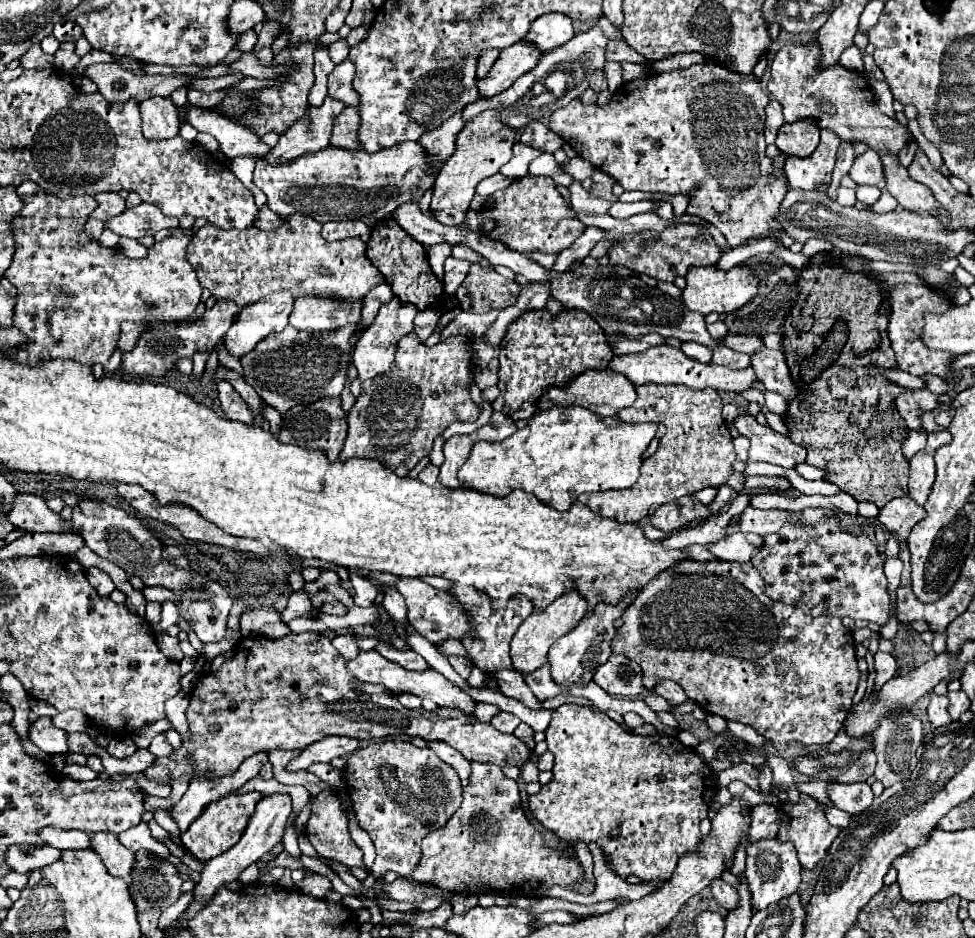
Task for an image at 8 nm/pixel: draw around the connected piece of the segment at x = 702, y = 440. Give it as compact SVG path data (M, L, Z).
M677 384L637 386L637 400L629 408L623 408L617 416L619 420L665 424L667 432L659 440L657 452L643 460L641 476L631 488L581 494L577 500L605 518L615 518L617 522L637 522L645 518L651 508L673 502L707 486L723 486L733 474L735 450L727 424L721 418L721 408L723 402L717 390L691 390Z

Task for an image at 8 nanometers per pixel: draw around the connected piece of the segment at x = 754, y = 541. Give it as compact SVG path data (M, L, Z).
M733 532L725 538L721 538L715 544L707 544L707 550L717 556L719 560L731 560L731 562L749 562L749 558L755 554L755 550L763 544L763 538L757 534L745 534L745 532Z

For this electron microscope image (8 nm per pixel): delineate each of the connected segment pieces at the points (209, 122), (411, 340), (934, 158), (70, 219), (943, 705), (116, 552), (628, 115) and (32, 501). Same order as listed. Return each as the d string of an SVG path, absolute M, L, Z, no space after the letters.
M185 104L183 118L199 132L211 134L221 144L221 152L229 160L237 156L249 156L249 154L263 158L265 154L269 154L269 146L261 142L261 138L253 134L253 130L245 130L245 126L237 126L235 120L221 118L221 114L213 114L213 110Z
M407 334L397 344L397 358L393 362L393 370L389 374L381 374L371 380L371 384L363 384L361 396L355 400L351 412L347 414L349 430L345 438L345 446L341 450L339 460L349 458L373 458L387 466L397 476L407 476L407 472L429 454L433 440L443 434L445 428L453 422L475 422L479 418L479 408L471 400L471 340L465 336L451 336L439 342L439 348L429 348L419 342L417 334Z
M917 120L912 121L911 132L915 134L915 138L917 139L918 144L920 144L920 149L924 150L931 164L937 165L937 169L939 169L944 164L943 158L939 150L937 150L937 148L935 148L935 146L933 146L933 144L931 144L925 136L923 136Z
M23 182L17 186L17 196L21 198L23 208L21 214L13 218L15 254L11 266L5 270L5 278L17 288L13 326L27 336L21 350L29 354L29 366L45 366L45 362L57 358L75 360L85 366L105 364L117 348L121 322L185 322L195 312L201 302L201 284L185 254L195 234L193 228L171 228L169 236L155 242L145 258L135 260L127 258L117 248L103 248L83 232L83 220L95 210L93 196L61 200L53 194L45 194L35 182Z
M931 694L931 702L929 702L929 706L927 706L927 716L929 716L929 722L931 722L935 728L953 722L953 720L949 718L947 704L949 704L949 698L947 698L947 696L935 696L935 694Z
M85 496L79 500L77 506L73 506L71 522L73 522L73 532L85 540L87 548L115 562L127 574L139 576L145 582L145 586L165 586L175 590L175 594L179 594L181 588L189 588L191 576L171 564L167 566L165 560L161 560L159 540L149 530L145 530L137 518L131 518L127 512L113 508L109 504L107 510L103 510L103 502Z
M693 64L689 68L681 68L681 70L671 70L671 72L649 72L645 78L637 78L631 82L625 82L617 88L617 92L613 94L611 102L607 106L599 106L599 104L583 104L579 98L571 100L565 108L555 110L549 116L549 128L559 134L581 158L589 160L597 170L605 172L607 176L611 176L615 182L619 182L623 186L623 190L643 190L643 192L665 192L665 194L685 194L689 196L689 204L687 204L687 214L695 214L707 222L711 222L713 226L717 226L727 244L729 246L739 246L745 238L753 238L753 236L761 236L767 234L771 228L781 230L781 226L773 220L773 216L779 210L781 200L785 198L787 192L787 180L785 180L785 172L781 168L773 166L773 160L765 154L765 138L763 138L763 122L765 122L765 106L769 104L769 94L763 90L761 80L755 78L755 74L737 74L721 64Z
M17 492L7 520L27 532L71 532L69 522L63 522L59 514L51 512L41 496L27 492Z

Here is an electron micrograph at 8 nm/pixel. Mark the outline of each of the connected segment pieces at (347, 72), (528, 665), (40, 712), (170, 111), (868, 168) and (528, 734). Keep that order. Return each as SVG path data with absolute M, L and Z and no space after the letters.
M349 58L341 64L337 64L335 70L329 74L329 96L345 102L345 106L357 108L359 106L359 94L351 86L353 76L355 76L355 66Z
M569 590L569 594L561 594L561 598L553 600L545 610L533 610L529 614L529 618L525 618L525 622L519 626L517 634L511 640L511 660L513 660L513 668L527 674L537 670L539 666L543 666L547 662L547 652L553 646L553 642L557 638L561 638L563 634L567 634L583 616L585 616L585 598L581 598L581 594L577 594L577 590Z
M30 700L31 710L38 716L49 716L53 717L57 714L57 709L42 700Z
M149 98L139 104L143 120L143 136L151 140L167 140L179 132L179 112L169 98Z
M867 150L865 154L861 154L859 158L855 158L849 176L857 182L857 184L873 184L873 186L885 186L885 178L883 178L883 166L881 166L881 158L873 152Z
M521 722L517 728L515 728L515 732L513 732L517 738L521 738L531 750L535 748L535 740L533 740L533 728L529 726L529 724L525 724L525 722Z

